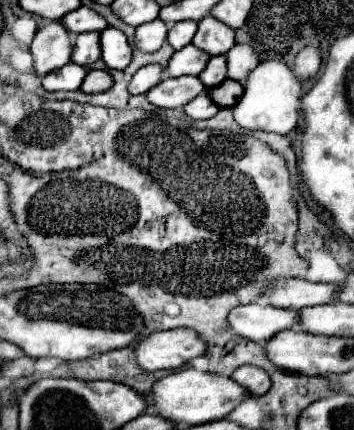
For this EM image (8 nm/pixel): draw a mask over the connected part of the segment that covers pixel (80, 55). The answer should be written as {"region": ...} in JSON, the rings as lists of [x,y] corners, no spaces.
{"region":[[[86,32],[86,34],[76,36],[72,62],[80,64],[80,66],[88,66],[88,64],[96,62],[100,56],[102,56],[100,32]]]}

